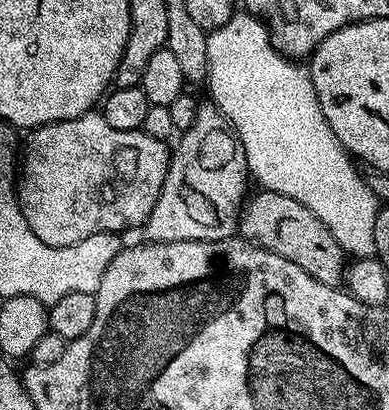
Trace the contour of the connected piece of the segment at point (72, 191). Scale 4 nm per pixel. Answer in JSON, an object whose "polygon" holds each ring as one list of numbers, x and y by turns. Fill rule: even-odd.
{"polygon":[[96,109,73,119,37,127,29,135,32,136,29,137,24,151,22,147,22,158,18,163,18,202,22,217,26,217,26,225,30,225,34,237,38,237,38,241,46,241,46,245,65,247,66,245,74,245,78,241,86,241,86,237,94,237,94,233,102,233,103,231,125,233,124,231,130,230,131,227,143,228,144,223,150,217,150,209,154,209,154,201,158,201,158,193,162,193,162,181,166,181,170,147,165,140,150,137,143,129,139,131,114,129,111,125,106,125,103,114]]}

